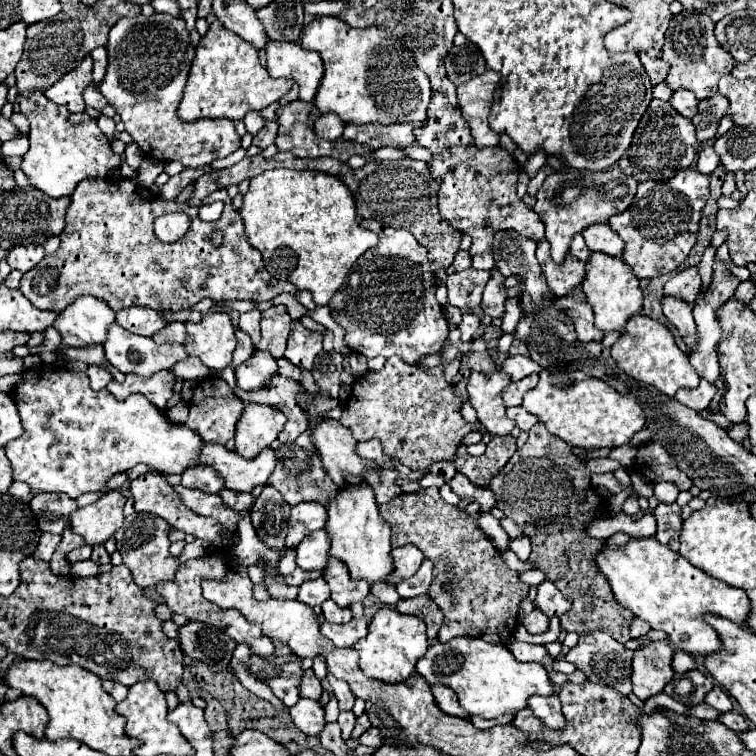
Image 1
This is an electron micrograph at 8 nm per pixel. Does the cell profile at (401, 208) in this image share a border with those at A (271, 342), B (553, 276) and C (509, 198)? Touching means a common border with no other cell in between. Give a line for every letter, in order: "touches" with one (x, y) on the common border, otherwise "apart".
A: apart
B: apart
C: touches (437, 201)

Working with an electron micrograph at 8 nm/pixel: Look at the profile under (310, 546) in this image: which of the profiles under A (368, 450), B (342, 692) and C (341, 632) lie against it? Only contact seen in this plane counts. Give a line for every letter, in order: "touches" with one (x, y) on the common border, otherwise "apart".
A: apart
B: apart
C: apart

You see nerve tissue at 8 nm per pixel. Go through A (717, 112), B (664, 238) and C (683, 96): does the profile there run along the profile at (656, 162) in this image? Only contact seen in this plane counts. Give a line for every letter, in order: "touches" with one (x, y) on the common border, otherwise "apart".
A: touches (695, 131)
B: touches (667, 179)
C: touches (678, 112)

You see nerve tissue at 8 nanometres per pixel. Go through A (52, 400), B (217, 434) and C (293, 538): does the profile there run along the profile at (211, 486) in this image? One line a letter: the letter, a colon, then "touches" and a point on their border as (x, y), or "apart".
A: touches (190, 466)
B: apart
C: apart

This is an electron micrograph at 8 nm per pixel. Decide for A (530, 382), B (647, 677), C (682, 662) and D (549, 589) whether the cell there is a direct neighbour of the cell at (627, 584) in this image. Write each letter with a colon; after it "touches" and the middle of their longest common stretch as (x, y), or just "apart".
A: apart
B: touches (671, 644)
C: touches (684, 651)
D: apart

